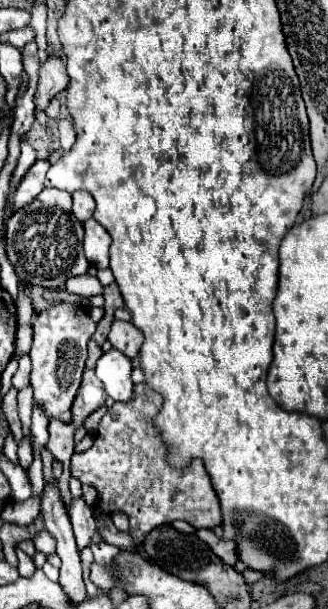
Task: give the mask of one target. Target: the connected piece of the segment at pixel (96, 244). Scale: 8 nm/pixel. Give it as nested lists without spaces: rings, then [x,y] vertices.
[[[88,219],[84,223],[84,253],[86,253],[86,259],[98,269],[108,267],[110,243],[112,243],[112,237],[98,221]]]

